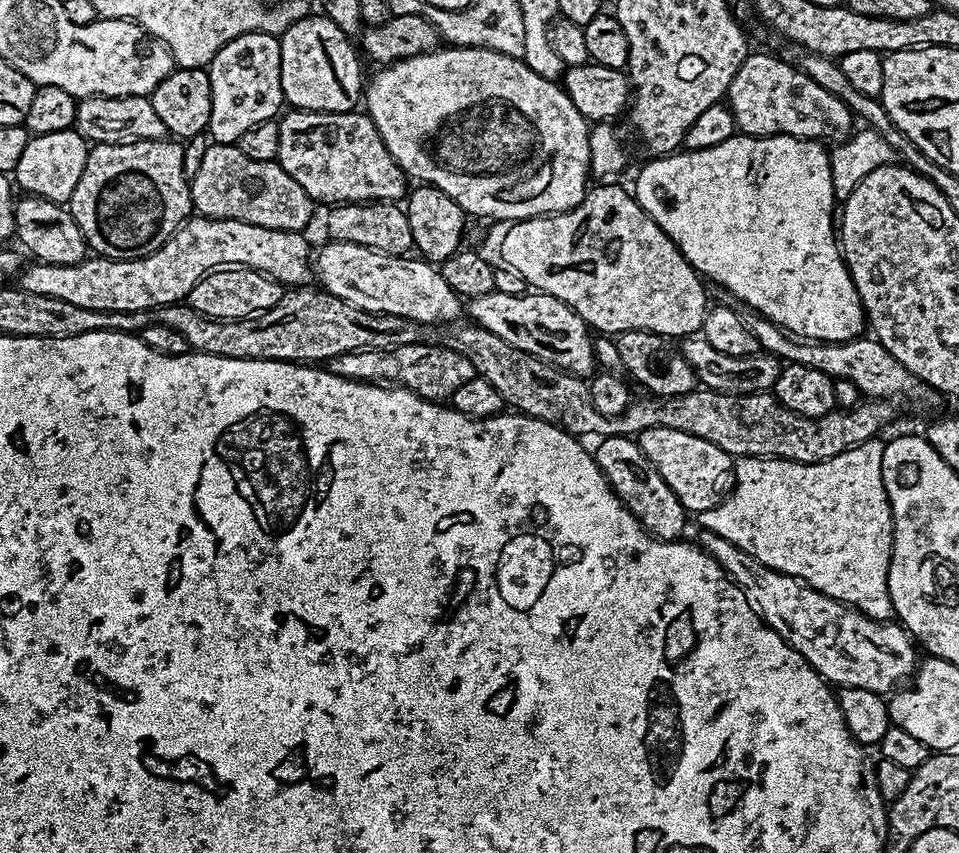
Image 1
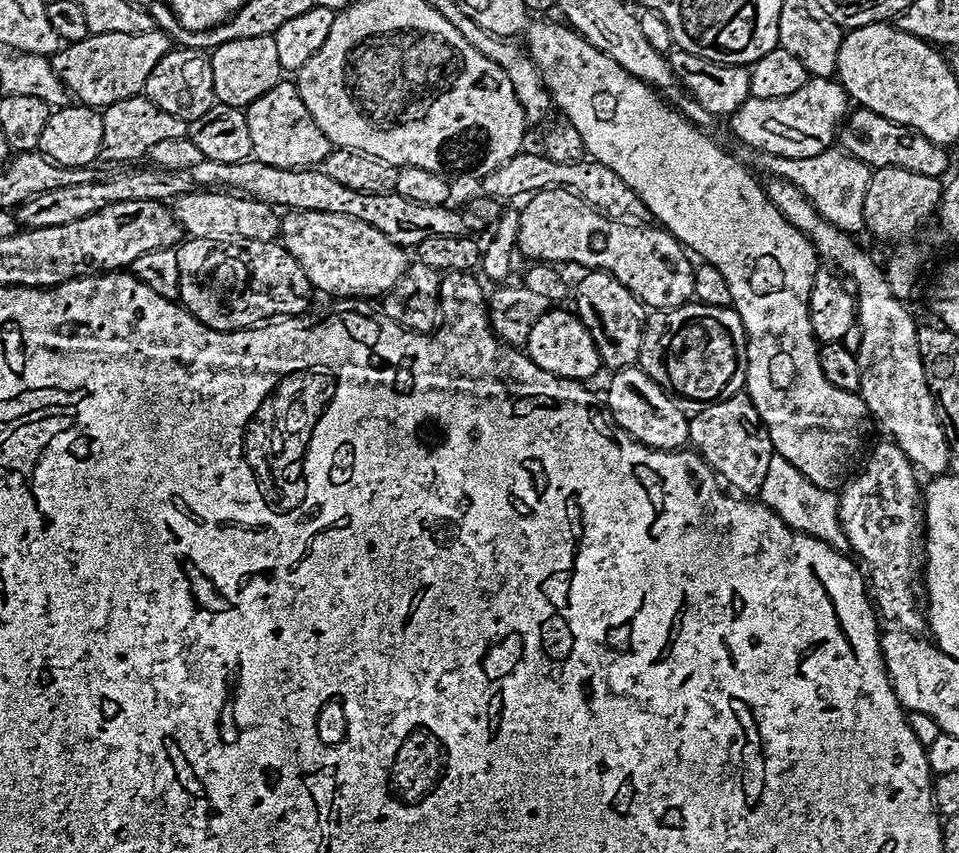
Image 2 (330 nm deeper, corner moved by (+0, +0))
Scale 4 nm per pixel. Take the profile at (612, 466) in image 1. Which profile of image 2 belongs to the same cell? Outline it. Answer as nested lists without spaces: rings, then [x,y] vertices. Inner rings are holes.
[[[638,366],[631,368],[621,368],[611,373],[612,381],[608,384],[608,408],[612,411],[610,417],[611,423],[620,428],[626,435],[638,441],[639,444],[645,444],[648,448],[659,448],[661,450],[680,450],[689,443],[688,421],[689,413],[682,411],[671,396],[667,396]]]

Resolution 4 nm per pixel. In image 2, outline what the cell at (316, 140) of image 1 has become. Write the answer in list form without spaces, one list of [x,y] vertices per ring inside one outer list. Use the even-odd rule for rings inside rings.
[[[281,79],[269,92],[262,94],[246,109],[252,156],[266,166],[310,168],[323,165],[333,145],[314,122],[310,110],[302,102],[300,92],[291,79]]]

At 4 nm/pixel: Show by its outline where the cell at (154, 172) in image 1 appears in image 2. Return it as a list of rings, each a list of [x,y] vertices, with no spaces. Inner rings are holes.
[[[141,94],[139,96],[131,96],[125,100],[119,100],[113,104],[109,104],[102,112],[104,121],[102,122],[102,146],[100,147],[99,159],[109,160],[112,164],[126,164],[128,166],[131,160],[144,160],[148,155],[148,151],[154,146],[154,142],[163,142],[166,138],[185,138],[188,134],[188,121],[180,120],[174,114],[166,114],[166,110],[162,110],[158,106],[154,106],[154,102],[150,102],[148,97]]]

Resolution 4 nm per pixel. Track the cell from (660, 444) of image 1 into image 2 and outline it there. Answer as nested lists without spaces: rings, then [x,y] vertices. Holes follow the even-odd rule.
[[[747,395],[731,396],[695,413],[688,421],[688,438],[691,447],[721,481],[729,480],[737,493],[748,498],[759,493],[774,449],[768,427]]]

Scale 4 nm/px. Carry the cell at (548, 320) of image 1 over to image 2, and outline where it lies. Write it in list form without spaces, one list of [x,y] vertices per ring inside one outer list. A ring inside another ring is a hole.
[[[289,211],[281,219],[278,240],[306,270],[313,289],[328,296],[383,297],[410,268],[405,249],[390,242],[382,230],[374,230],[374,226],[358,222],[358,218],[346,218],[346,214]]]

